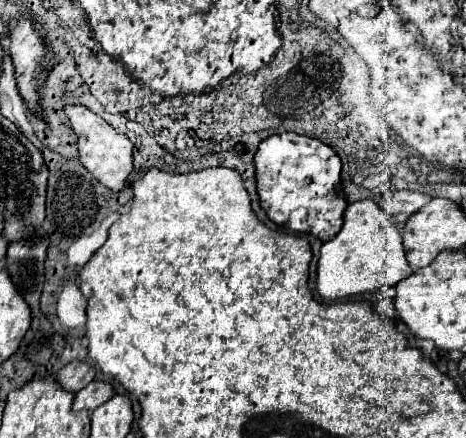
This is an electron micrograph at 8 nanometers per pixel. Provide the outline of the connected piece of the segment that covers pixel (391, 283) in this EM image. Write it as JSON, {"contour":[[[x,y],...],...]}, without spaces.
{"contour":[[[364,199],[364,201],[356,201],[356,203],[348,205],[348,209],[344,213],[344,225],[342,225],[340,233],[334,239],[330,239],[322,245],[320,259],[318,259],[316,291],[326,301],[346,299],[346,297],[352,297],[352,295],[378,291],[382,287],[396,287],[396,283],[406,279],[410,273],[412,273],[412,267],[406,259],[406,253],[404,253],[404,247],[402,247],[402,235],[400,235],[396,223],[378,203],[374,203],[372,199]]]}

